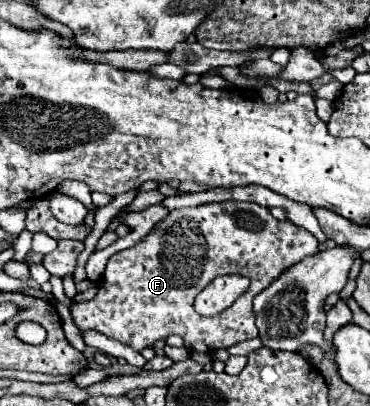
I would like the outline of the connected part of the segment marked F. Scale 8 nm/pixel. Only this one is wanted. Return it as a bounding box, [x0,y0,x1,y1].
[72,202,320,352]

